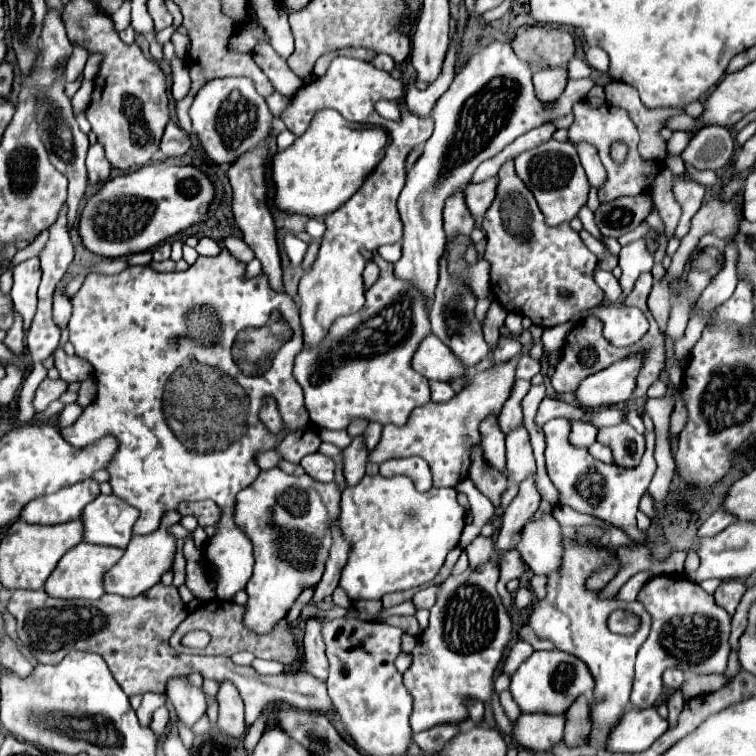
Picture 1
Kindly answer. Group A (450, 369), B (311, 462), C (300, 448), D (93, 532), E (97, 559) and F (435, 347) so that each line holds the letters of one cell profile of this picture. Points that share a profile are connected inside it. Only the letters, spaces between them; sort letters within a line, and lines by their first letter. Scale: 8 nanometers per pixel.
A F
B
C
D
E

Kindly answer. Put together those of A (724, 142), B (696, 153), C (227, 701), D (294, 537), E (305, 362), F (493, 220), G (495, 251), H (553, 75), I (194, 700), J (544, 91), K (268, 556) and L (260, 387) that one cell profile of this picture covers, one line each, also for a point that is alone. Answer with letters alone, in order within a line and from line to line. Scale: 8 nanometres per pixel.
A B
C
D K
E
F G
H J
I
L

